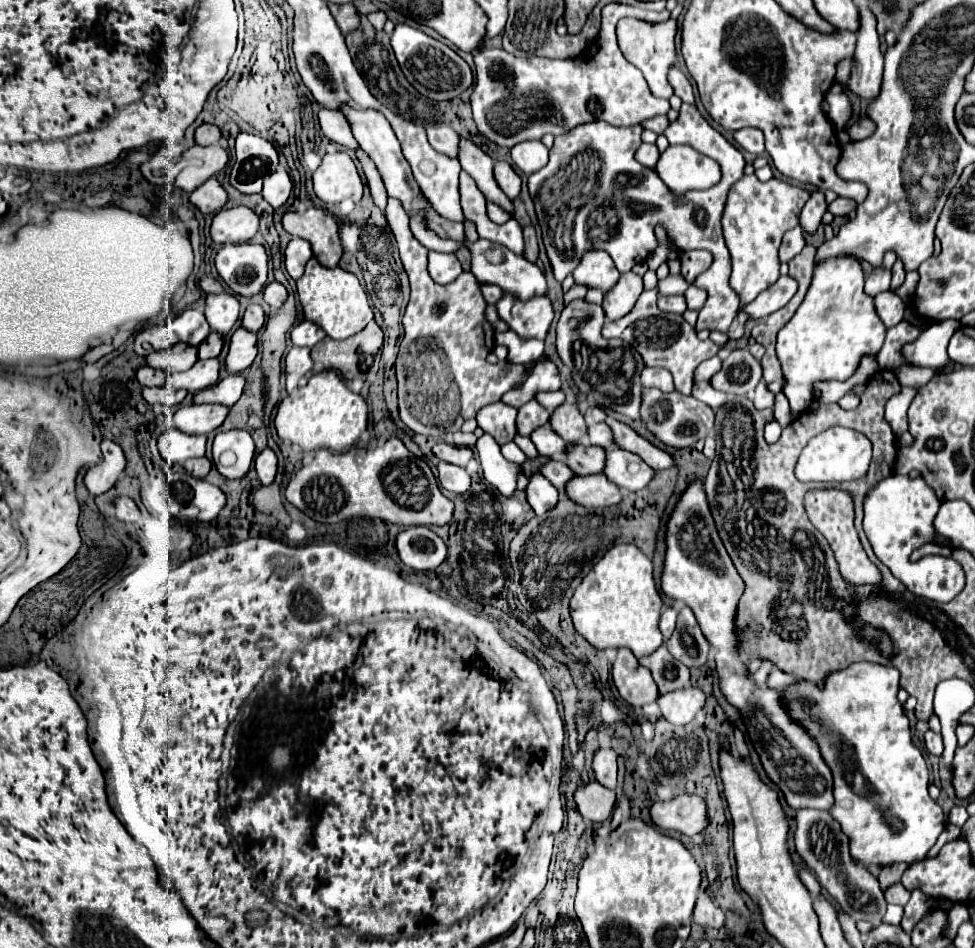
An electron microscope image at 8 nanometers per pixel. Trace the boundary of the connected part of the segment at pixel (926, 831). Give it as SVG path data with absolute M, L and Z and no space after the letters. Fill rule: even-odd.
M868 661L852 663L842 671L828 673L822 685L800 681L800 691L808 695L810 703L816 703L812 711L816 711L816 719L820 719L820 727L826 735L826 743L822 743L820 749L824 751L824 763L828 763L834 773L834 807L830 809L830 815L834 821L840 823L842 831L848 835L852 857L880 867L892 863L910 865L922 861L946 827L942 807L928 795L928 767L922 753L912 743L908 717L896 699L898 689L900 671L896 667ZM836 739L852 743L852 755L856 755L856 767L860 767L860 779L864 779L864 791L852 791L852 787L848 787L848 767L840 767L836 751L828 751L828 747L832 747Z

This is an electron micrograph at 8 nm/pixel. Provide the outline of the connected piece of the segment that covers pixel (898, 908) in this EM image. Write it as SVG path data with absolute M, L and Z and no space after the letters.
M888 905L888 911L884 915L884 923L890 923L890 925L900 925L902 921L902 915L904 915L904 909L902 905Z

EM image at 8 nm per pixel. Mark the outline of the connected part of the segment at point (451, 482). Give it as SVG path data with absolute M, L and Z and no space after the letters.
M440 461L438 480L443 488L456 494L464 494L470 489L470 475L464 468Z

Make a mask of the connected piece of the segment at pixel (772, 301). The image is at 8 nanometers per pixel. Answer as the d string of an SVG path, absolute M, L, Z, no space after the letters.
M778 277L778 281L772 283L766 291L762 291L754 301L742 305L740 311L744 311L752 321L760 321L784 307L792 299L796 289L798 287L792 277Z

